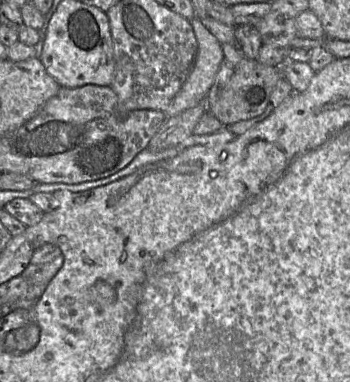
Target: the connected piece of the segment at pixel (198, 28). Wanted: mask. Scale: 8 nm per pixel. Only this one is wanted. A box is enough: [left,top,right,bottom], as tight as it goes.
[164,18,224,118]

